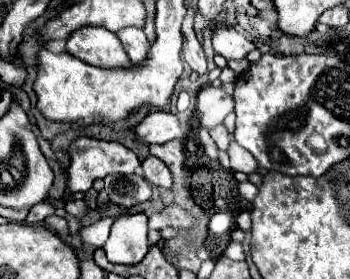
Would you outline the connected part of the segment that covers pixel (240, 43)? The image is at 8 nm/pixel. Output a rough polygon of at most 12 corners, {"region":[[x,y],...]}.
{"region":[[220,23],[212,47],[226,59],[244,59],[254,51],[234,27]]}

